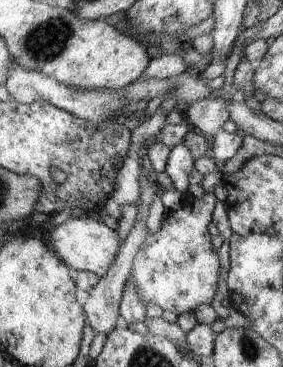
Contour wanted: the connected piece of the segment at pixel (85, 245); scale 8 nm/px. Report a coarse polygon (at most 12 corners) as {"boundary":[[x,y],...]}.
{"boundary":[[71,218],[51,250],[75,273],[100,278],[122,238],[103,221]]}

